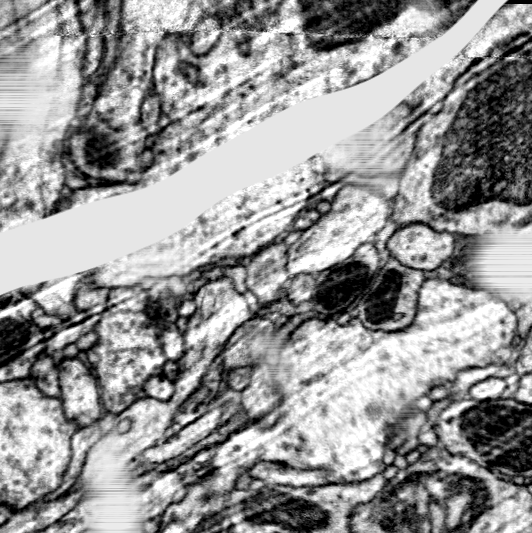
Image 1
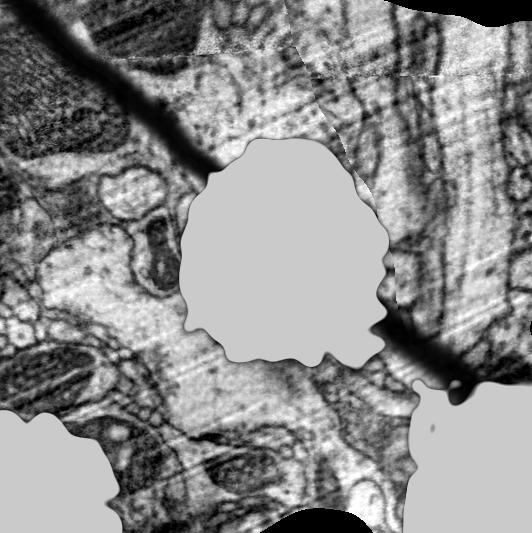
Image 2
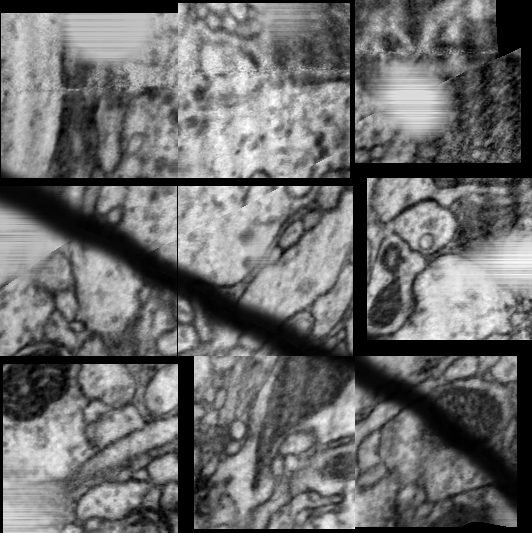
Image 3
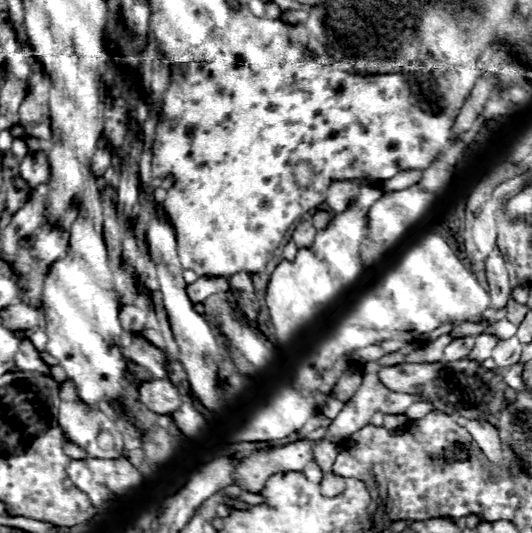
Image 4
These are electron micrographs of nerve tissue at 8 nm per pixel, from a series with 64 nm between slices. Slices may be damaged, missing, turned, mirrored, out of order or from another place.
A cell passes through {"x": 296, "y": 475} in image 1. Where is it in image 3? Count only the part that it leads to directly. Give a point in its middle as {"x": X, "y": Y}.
{"x": 295, "y": 444}

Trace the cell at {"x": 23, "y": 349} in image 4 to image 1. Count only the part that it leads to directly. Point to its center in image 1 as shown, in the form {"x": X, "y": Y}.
{"x": 44, "y": 373}

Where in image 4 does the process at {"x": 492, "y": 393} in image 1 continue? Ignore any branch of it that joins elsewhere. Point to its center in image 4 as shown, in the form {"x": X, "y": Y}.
{"x": 459, "y": 350}

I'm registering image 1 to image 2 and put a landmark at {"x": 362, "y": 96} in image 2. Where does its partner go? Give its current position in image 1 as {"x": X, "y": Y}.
{"x": 154, "y": 51}

